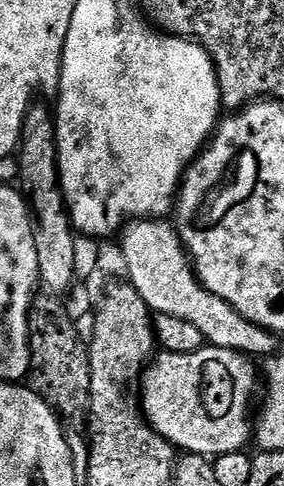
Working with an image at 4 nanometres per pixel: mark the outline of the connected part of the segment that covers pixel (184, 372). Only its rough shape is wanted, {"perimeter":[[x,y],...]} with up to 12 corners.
{"perimeter":[[163,351],[147,419],[183,453],[252,440],[260,372],[244,352]]}

